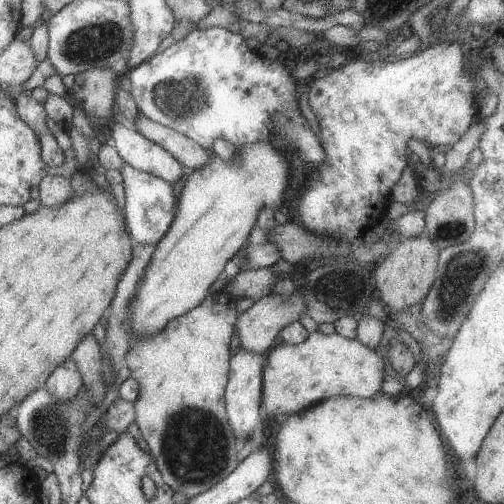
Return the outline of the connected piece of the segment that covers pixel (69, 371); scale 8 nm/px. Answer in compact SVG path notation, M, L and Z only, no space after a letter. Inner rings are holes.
M69 358L51 372L43 387L49 394L53 394L57 402L63 404L69 402L79 392L81 386L81 376L75 368L75 362Z

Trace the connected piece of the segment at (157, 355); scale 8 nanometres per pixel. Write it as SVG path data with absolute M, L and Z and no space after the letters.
M222 290L207 292L195 308L168 321L157 334L141 340L135 339L131 350L125 354L129 376L139 384L139 394L132 402L134 422L163 482L174 493L181 493L187 498L213 488L241 462L236 455L243 446L243 439L233 436L224 406L225 384L229 372L229 343L237 314L236 302L237 300Z

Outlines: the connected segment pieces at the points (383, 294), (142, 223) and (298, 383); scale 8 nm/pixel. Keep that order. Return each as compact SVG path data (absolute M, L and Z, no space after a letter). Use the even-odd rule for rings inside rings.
M426 234L404 238L399 246L391 250L391 254L387 254L382 263L371 266L376 285L376 298L383 304L390 317L399 310L422 305L435 280L439 252L440 249Z
M123 164L119 170L124 186L125 212L124 221L126 229L131 234L131 240L141 246L147 244L157 244L158 240L169 230L173 218L175 218L175 194L173 194L173 184L169 184L163 178L157 178L153 174L135 170L127 164Z
M315 330L299 344L282 343L267 351L267 362L262 366L263 415L274 423L274 420L303 412L332 396L371 398L379 391L383 372L381 357L359 340Z

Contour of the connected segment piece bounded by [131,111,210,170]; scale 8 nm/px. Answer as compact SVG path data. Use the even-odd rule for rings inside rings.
M139 111L135 116L135 122L131 124L139 134L167 150L187 170L199 170L209 160L210 152L205 147L199 146L197 142L191 142L191 138L171 130L170 127L151 122L151 119L139 114Z

